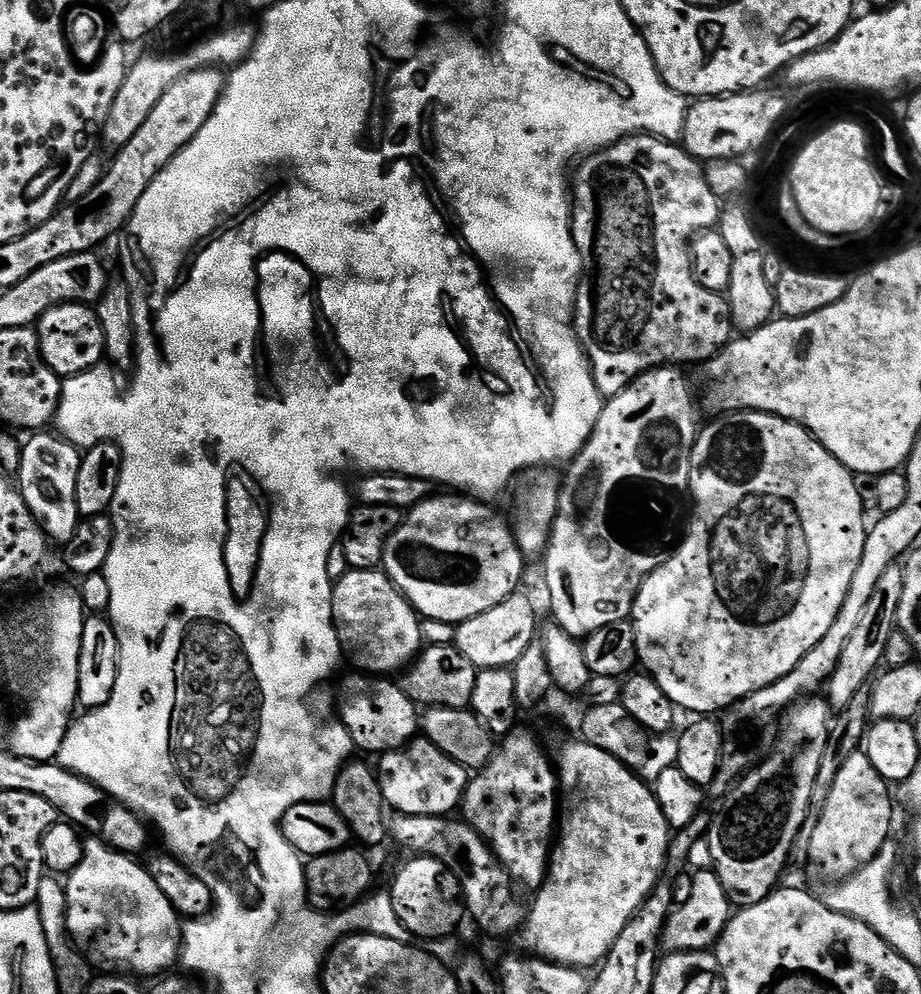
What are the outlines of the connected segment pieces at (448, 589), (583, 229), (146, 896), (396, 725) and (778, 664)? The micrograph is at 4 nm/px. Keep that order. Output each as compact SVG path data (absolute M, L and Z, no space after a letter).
M433 494L407 509L401 524L388 536L384 546L383 571L396 589L411 602L424 620L461 624L478 614L486 614L498 602L510 598L521 587L526 557L520 552L511 527L508 528L487 508L487 503L464 494Z
M637 134L626 136L617 144L594 152L591 156L583 157L574 172L574 179L570 184L570 199L572 202L572 237L578 246L578 254L582 258L583 272L580 273L580 285L576 291L576 309L572 312L572 324L576 327L576 336L588 361L592 363L594 382L598 386L601 396L611 398L626 390L639 376L653 372L656 368L665 366L685 366L684 364L700 364L717 356L728 343L734 339L732 315L727 299L721 293L706 290L696 280L692 269L692 249L690 247L699 232L715 229L720 222L722 211L721 197L710 190L710 182L704 177L705 165L695 160L679 143L671 140L659 140L656 136Z
M99 838L84 840L84 857L80 860L80 865L66 876L64 893L68 903L68 935L77 945L92 944L93 958L109 964L112 967L109 969L119 970L136 978L156 978L167 973L167 968L180 959L182 917L170 898L166 898L166 894L158 890L147 867L143 863L135 864L132 860L135 859L129 853L116 851Z
M376 674L348 676L338 688L338 715L346 726L353 745L364 752L383 754L404 748L417 739L422 728L421 709L392 678L381 678Z
M726 412L712 418L712 421L705 428L703 425L699 429L696 444L692 448L690 486L688 487L694 511L691 513L690 523L687 525L686 535L681 539L671 558L662 566L658 566L658 570L654 570L644 579L640 593L636 595L630 617L630 623L636 635L636 654L642 668L644 664L643 671L651 676L654 682L658 682L658 686L662 686L662 694L666 694L666 698L670 698L670 702L674 702L677 709L684 711L685 708L688 712L696 712L692 714L723 713L724 709L730 707L734 702L762 690L766 686L778 682L778 678L790 674L794 670L794 666L798 666L798 662L802 662L802 658L806 658L806 654L810 654L810 650L814 650L814 646L818 646L818 642L822 642L822 637L830 631L830 625L834 623L834 618L838 618L838 610L842 610L842 602L846 602L846 590L850 590L850 582L854 579L854 570L858 570L858 562L862 562L862 546L866 546L866 538L868 537L868 528L866 523L864 524L864 500L860 497L860 488L856 483L858 480L854 473L846 466L842 466L842 462L838 462L838 458L834 458L834 454L830 454L830 450L826 450L826 446L822 446L816 441L802 425L783 420L781 416L771 416L765 412Z

